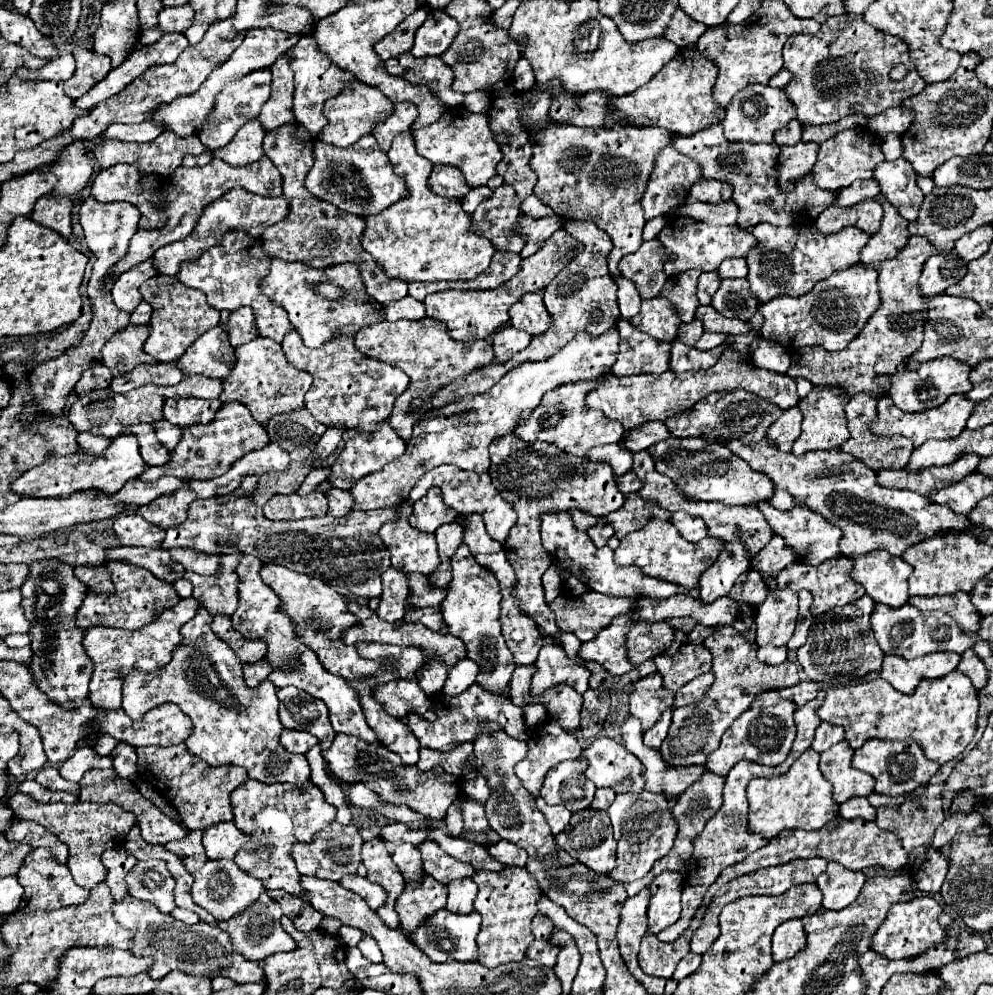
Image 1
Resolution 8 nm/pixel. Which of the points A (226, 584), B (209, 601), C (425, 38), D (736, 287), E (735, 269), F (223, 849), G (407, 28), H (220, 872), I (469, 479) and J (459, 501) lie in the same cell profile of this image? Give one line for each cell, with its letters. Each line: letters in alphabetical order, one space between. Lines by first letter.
A B
C
D
E
F
G
H
I J

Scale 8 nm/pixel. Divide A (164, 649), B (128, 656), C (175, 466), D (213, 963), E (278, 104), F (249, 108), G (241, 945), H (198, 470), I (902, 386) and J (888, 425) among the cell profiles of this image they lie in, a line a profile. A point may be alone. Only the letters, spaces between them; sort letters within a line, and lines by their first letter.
A B
C H
D
E
F
G
I
J

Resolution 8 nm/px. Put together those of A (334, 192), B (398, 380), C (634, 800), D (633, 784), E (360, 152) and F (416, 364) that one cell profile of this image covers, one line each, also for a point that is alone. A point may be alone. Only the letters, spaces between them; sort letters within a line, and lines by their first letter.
A E
B
C
D
F

